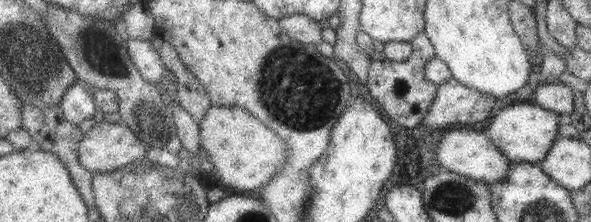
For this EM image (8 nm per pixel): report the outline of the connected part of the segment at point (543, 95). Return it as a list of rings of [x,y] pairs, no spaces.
[[[562,82],[539,83],[535,95],[534,102],[546,110],[553,110],[564,119],[568,119],[573,113],[575,107],[574,90]]]

